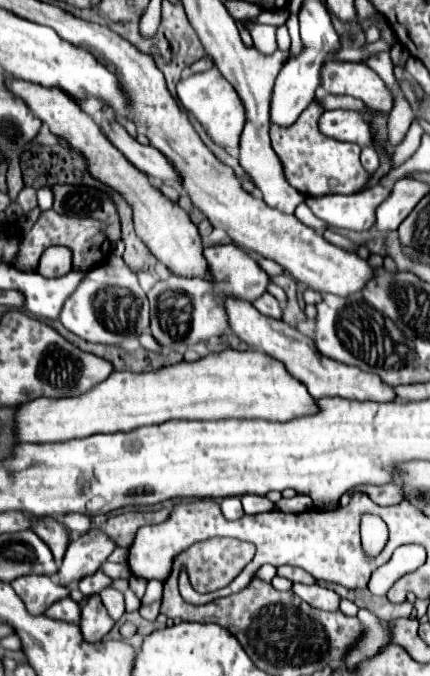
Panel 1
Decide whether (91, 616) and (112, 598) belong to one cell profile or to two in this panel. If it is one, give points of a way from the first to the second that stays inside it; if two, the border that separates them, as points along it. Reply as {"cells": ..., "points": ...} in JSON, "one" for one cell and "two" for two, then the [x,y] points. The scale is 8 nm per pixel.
{"cells":"two","points":[[100,593],[102,602],[104,603],[104,606],[106,607],[106,610],[108,611],[110,618],[113,618],[115,621]]}

